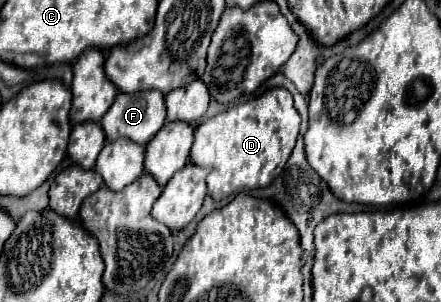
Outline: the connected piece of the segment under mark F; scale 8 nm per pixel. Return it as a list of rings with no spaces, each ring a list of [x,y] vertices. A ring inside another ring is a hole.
[[[140,91],[136,95],[118,93],[112,107],[100,119],[100,127],[104,127],[104,135],[108,141],[128,139],[138,145],[146,145],[164,125],[166,111],[164,111],[164,95],[160,91]]]

